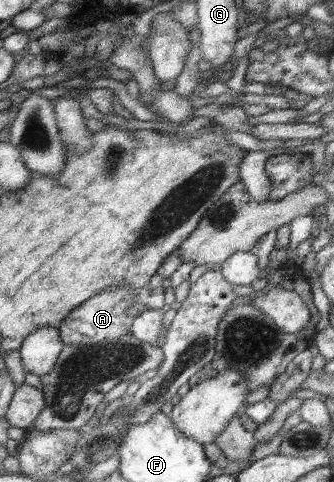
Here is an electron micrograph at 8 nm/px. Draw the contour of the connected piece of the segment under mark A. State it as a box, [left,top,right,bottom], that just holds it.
[58,285,165,345]

